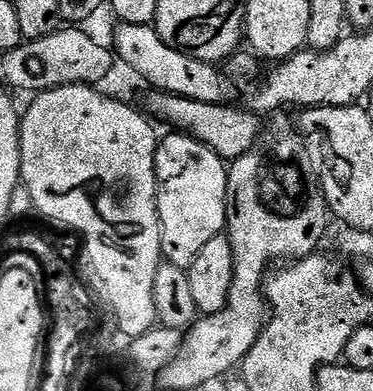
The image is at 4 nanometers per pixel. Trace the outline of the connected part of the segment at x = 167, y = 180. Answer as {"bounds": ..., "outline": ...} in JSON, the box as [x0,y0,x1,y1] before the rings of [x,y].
{"bounds":[156,133,229,268],"outline":[[[168,133],[156,145],[156,208],[163,262],[190,268],[198,253],[228,226],[229,164],[214,149],[183,133]]]}

